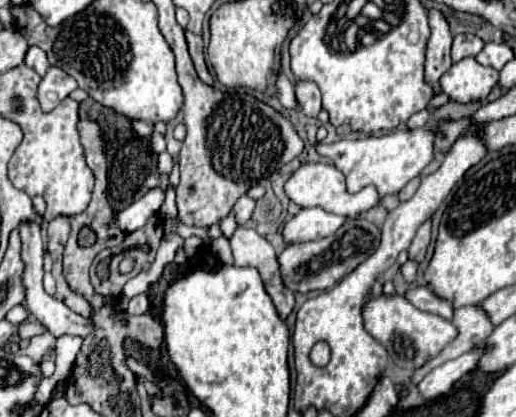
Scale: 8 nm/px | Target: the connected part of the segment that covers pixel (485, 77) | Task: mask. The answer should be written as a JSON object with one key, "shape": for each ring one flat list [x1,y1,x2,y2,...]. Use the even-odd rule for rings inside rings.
{"shape":[[465,57,463,61,453,63,451,69,439,79,443,93,447,93,451,101,459,103,485,99,497,81,499,71,479,65,473,57]]}

